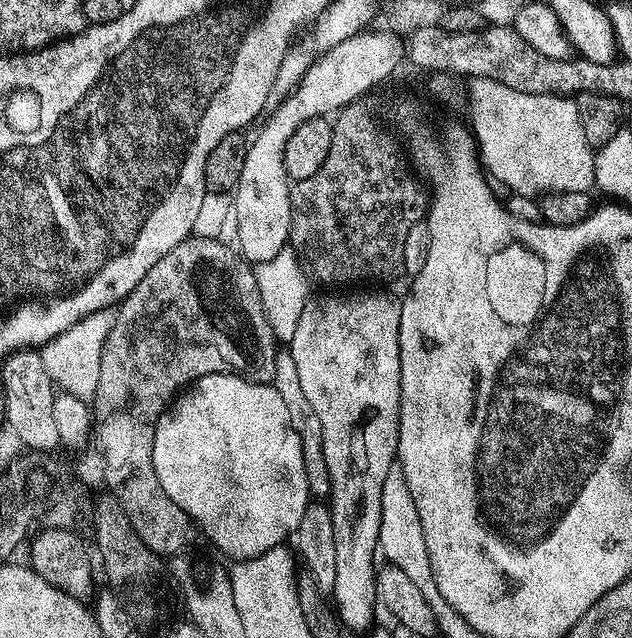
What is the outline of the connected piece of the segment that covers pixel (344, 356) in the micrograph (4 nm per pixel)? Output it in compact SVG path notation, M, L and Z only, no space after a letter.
M363 288L363 289L360 289L360 290L363 290L363 291L361 291L361 292L360 292L360 294L351 294L351 293L355 293L355 292L323 292L323 293L327 293L327 294L319 294L319 295L317 295L317 296L316 296L316 298L315 298L315 295L314 295L314 296L311 296L311 297L308 297L308 299L307 299L307 303L306 303L306 304L305 304L305 308L301 308L301 316L300 316L300 319L299 319L299 320L298 320L298 321L297 321L297 328L295 328L295 329L294 329L294 331L293 331L293 336L292 336L292 337L291 337L291 341L290 341L290 343L289 343L289 353L290 353L290 354L291 354L291 355L292 355L292 356L293 356L293 364L297 364L297 377L298 377L298 379L300 379L300 380L301 380L301 389L303 389L303 391L304 391L304 392L305 392L305 400L309 400L309 405L310 405L310 406L312 406L312 408L313 408L313 413L314 413L314 414L315 414L315 415L317 415L317 420L321 420L321 440L322 440L322 441L323 441L323 452L324 452L324 454L325 454L325 468L326 468L326 469L327 469L327 471L328 471L328 472L329 472L329 484L330 484L330 485L331 485L331 492L330 492L330 495L329 495L329 503L330 503L330 502L331 502L331 504L329 504L329 511L330 511L330 514L331 514L331 524L332 524L332 526L333 526L333 560L334 560L334 561L335 561L335 563L336 563L336 564L337 564L337 574L336 574L336 575L337 575L337 576L342 576L342 577L343 577L343 578L368 578L368 580L370 580L370 582L374 582L374 580L375 580L375 571L376 571L376 569L377 569L377 561L376 561L376 562L375 562L375 554L376 554L376 558L377 558L377 551L378 551L378 550L379 550L379 528L380 528L380 526L381 526L381 488L383 488L383 487L384 487L384 486L385 486L385 476L386 476L386 475L387 475L387 473L389 473L389 472L390 472L390 470L392 470L392 469L393 469L393 467L394 467L394 466L395 466L395 465L396 465L396 462L397 462L397 451L398 451L398 449L399 449L399 405L400 405L400 404L401 404L401 344L400 344L400 343L399 343L399 333L400 333L400 332L401 332L401 312L400 312L400 311L399 311L399 307L400 307L400 303L399 303L399 302L398 302L398 301L396 301L396 302L394 302L394 300L393 300L393 299L391 299L391 298L390 298L390 296L389 296L389 295L387 295L387 294L378 294L378 292L377 292L377 291L375 291L375 290L378 290L378 289L375 289L375 288Z

